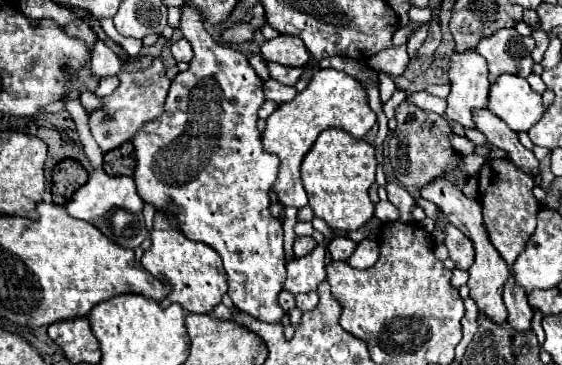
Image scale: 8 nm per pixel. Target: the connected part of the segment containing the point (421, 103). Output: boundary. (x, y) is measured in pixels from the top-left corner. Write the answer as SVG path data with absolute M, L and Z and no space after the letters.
M416 91L412 95L406 97L406 101L414 103L416 107L424 109L424 111L432 111L432 113L438 113L438 115L444 115L444 109L446 109L446 101L440 99L440 97L434 97L426 91Z

